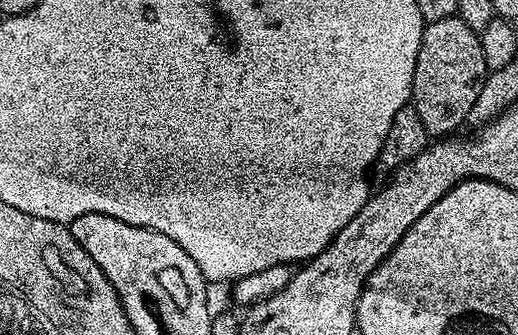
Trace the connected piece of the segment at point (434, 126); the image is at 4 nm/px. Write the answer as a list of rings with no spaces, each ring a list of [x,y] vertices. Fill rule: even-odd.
[[[453,17],[425,26],[414,65],[410,105],[416,110],[418,117],[422,117],[422,125],[428,130],[429,136],[448,137],[459,132],[456,130],[468,123],[470,109],[474,109],[474,101],[478,101],[478,93],[482,93],[482,85],[489,74],[486,57],[482,57],[482,41],[478,32],[470,29],[470,25],[466,25],[458,17]]]

